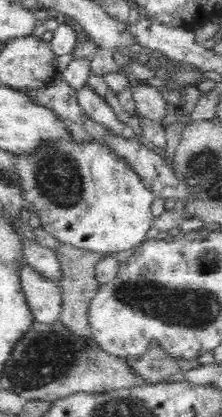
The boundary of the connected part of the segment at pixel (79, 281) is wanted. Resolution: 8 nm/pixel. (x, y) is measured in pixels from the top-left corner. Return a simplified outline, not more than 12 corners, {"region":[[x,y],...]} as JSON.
{"region":[[58,244],[60,321],[92,342],[89,307],[101,285],[94,265],[115,255]]}

